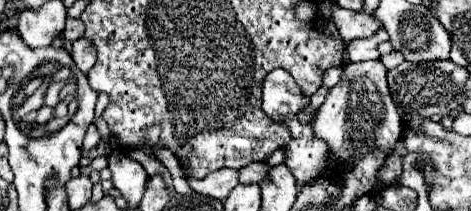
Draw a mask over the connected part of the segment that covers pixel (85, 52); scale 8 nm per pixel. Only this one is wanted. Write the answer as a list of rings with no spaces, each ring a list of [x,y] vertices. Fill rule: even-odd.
[[[79,38],[71,44],[71,56],[81,72],[89,72],[95,66],[97,50],[93,48],[93,44],[87,38]]]

